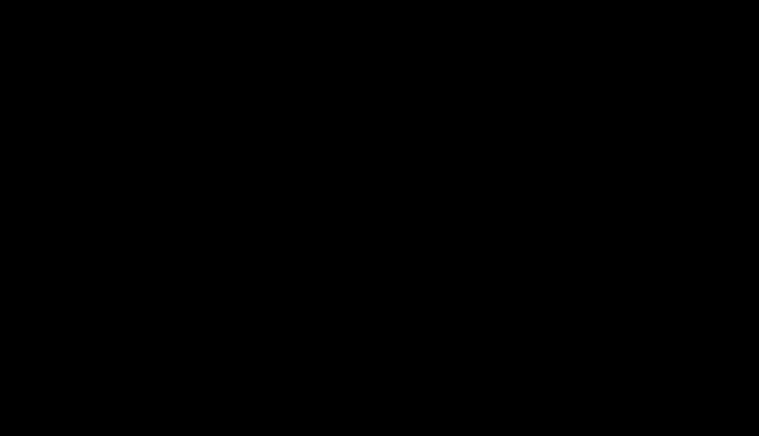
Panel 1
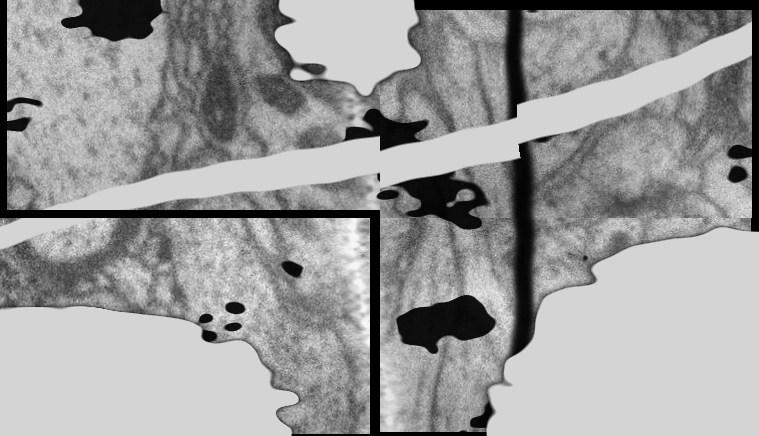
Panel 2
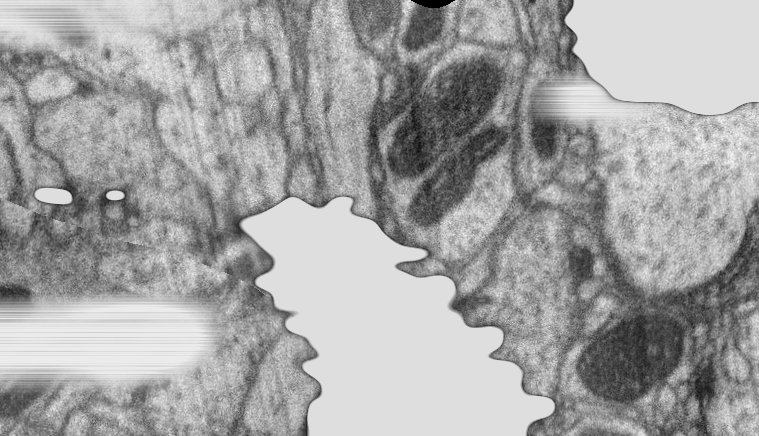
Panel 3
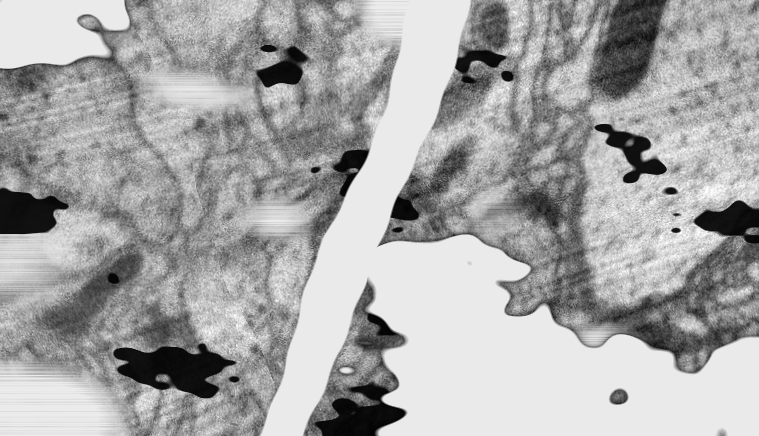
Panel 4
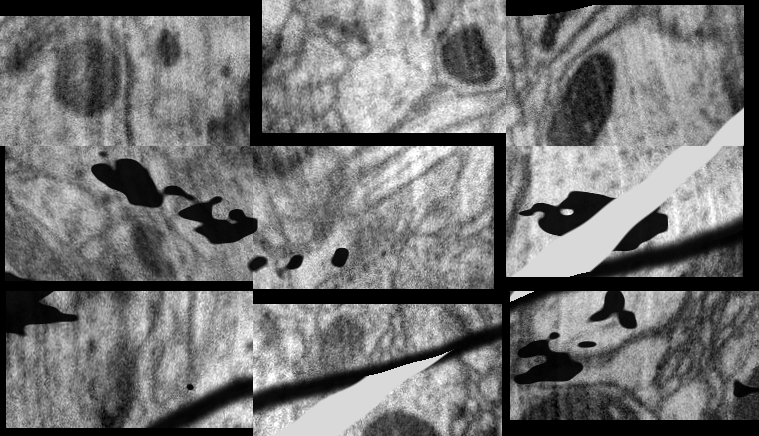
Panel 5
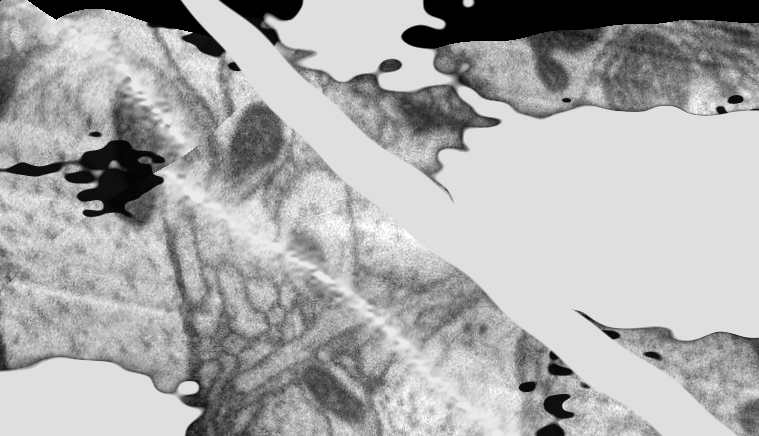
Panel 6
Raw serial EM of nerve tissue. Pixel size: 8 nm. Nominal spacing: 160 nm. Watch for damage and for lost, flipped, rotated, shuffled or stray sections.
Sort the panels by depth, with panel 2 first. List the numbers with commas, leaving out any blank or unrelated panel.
2, 3, 4, 5, 6

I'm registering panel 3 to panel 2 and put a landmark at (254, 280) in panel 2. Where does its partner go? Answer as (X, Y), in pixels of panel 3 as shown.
(527, 283)

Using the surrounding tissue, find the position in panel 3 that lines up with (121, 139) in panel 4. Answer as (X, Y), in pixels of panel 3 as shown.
(139, 145)

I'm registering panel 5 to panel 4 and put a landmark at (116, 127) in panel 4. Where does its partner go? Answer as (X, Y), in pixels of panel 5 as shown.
(93, 132)

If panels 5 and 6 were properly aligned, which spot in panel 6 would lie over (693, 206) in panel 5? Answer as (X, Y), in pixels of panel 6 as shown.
(34, 204)

